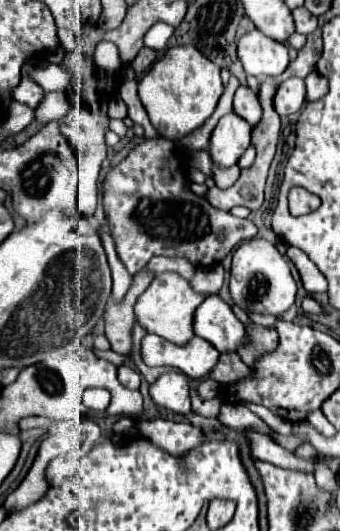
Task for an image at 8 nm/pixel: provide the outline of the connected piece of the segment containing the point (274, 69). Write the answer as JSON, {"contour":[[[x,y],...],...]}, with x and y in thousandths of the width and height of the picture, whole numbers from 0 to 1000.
{"contour":[[[738,56],[697,75],[697,105],[721,128],[721,139],[750,147],[821,143],[850,121],[844,87]]]}

